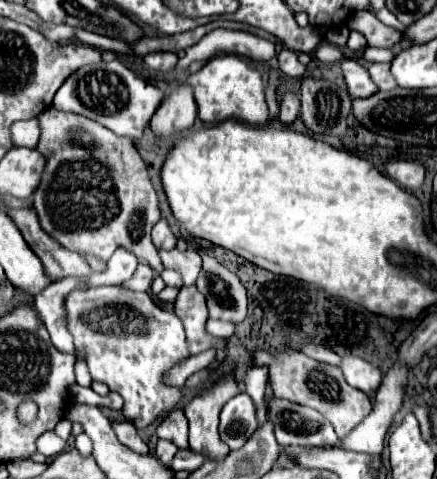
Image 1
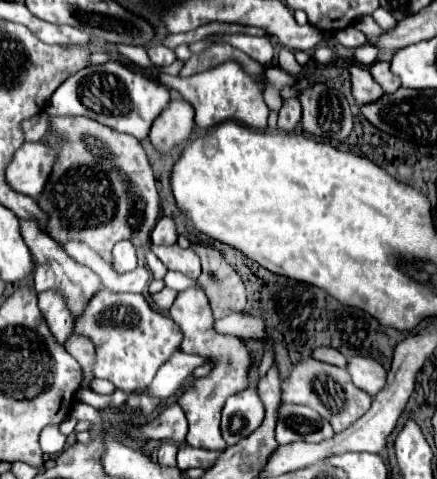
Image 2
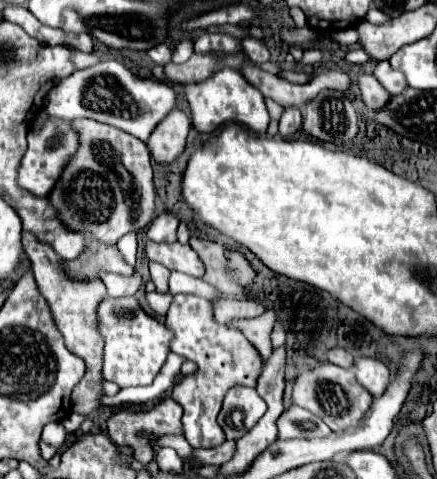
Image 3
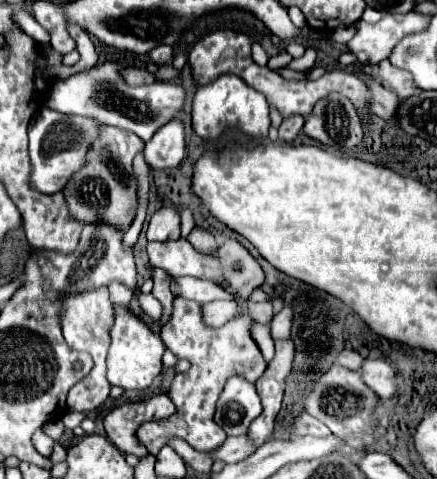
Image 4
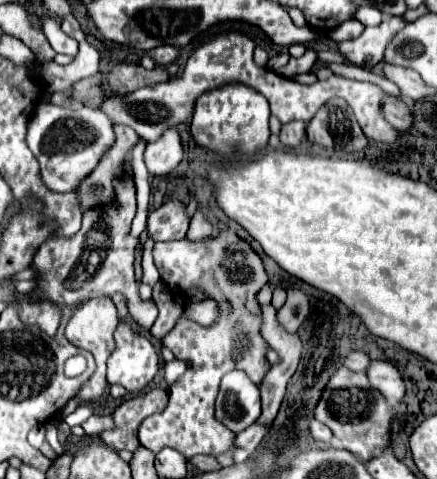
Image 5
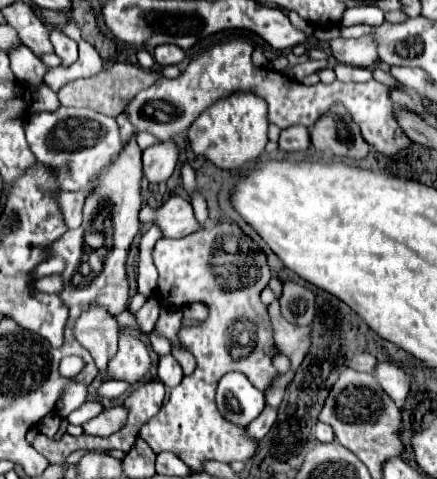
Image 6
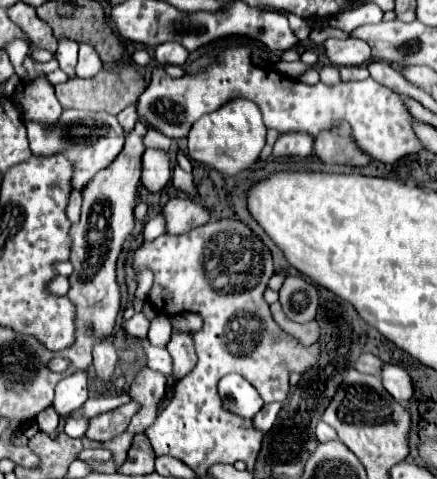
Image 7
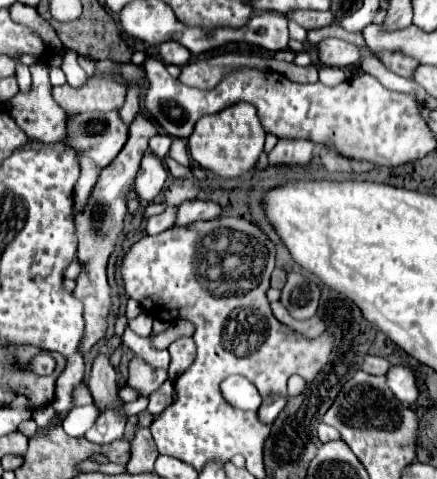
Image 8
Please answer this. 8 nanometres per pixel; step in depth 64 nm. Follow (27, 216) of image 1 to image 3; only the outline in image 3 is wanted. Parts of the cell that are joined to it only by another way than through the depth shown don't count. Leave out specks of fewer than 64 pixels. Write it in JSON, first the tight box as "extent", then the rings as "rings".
{"extent":[22,232,106,408],"rings":[[[22,232],[22,244],[30,258],[38,288],[42,296],[48,300],[52,314],[56,316],[54,320],[58,324],[58,330],[64,336],[66,348],[86,360],[86,374],[80,380],[80,384],[76,384],[76,388],[72,390],[72,408],[100,408],[100,400],[104,398],[102,372],[100,372],[104,340],[98,330],[96,306],[100,306],[100,300],[106,298],[106,286],[102,284],[102,280],[84,282],[84,280],[74,280],[66,276],[62,272],[62,258],[48,244],[40,244],[36,236],[32,236],[30,232]]]}

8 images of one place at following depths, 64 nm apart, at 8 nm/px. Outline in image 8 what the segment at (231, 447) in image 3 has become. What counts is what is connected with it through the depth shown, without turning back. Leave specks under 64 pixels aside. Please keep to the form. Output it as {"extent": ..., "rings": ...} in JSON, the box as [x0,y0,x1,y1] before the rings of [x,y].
{"extent":[258,394,288,424],"rings":[[[270,394],[270,396],[264,396],[262,398],[262,404],[258,408],[258,416],[260,420],[272,424],[276,420],[276,416],[282,412],[282,408],[286,406],[288,398],[286,396],[280,396],[280,394]]]}

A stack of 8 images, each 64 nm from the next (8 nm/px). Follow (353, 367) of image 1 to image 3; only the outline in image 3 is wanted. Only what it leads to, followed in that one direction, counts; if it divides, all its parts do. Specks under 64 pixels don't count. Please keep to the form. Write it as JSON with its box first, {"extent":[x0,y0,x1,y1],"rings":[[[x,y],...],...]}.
{"extent":[354,358,390,396],"rings":[[[356,358],[354,362],[354,374],[358,382],[372,394],[382,396],[386,392],[386,386],[390,382],[390,370],[384,362],[374,358]]]}

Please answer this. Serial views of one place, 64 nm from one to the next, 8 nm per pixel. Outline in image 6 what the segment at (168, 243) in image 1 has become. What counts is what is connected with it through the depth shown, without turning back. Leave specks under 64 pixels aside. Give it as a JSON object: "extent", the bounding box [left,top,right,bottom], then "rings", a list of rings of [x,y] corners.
{"extent":[138,196,200,238],"rings":[[[172,196],[158,210],[152,210],[148,204],[144,204],[140,208],[138,218],[144,224],[152,222],[152,224],[160,226],[160,230],[166,238],[184,238],[200,228],[190,200],[182,198],[182,196]]]}

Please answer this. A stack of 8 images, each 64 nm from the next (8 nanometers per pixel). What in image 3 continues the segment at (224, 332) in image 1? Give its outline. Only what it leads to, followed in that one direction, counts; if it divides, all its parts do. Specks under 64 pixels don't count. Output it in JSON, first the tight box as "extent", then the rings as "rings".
{"extent":[228,310,276,360],"rings":[[[268,310],[266,314],[262,314],[260,318],[252,318],[252,320],[234,320],[228,326],[240,328],[244,330],[244,334],[248,336],[248,340],[252,340],[252,344],[256,346],[256,350],[262,354],[264,360],[268,360],[272,356],[272,342],[270,342],[270,332],[272,326],[276,322],[276,312]]]}

